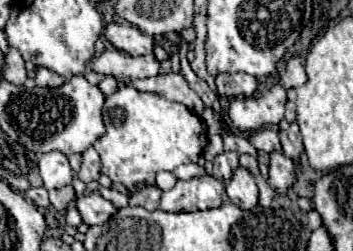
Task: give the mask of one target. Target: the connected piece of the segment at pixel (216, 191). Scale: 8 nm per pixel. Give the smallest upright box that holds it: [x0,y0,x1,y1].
[159,176,225,212]

